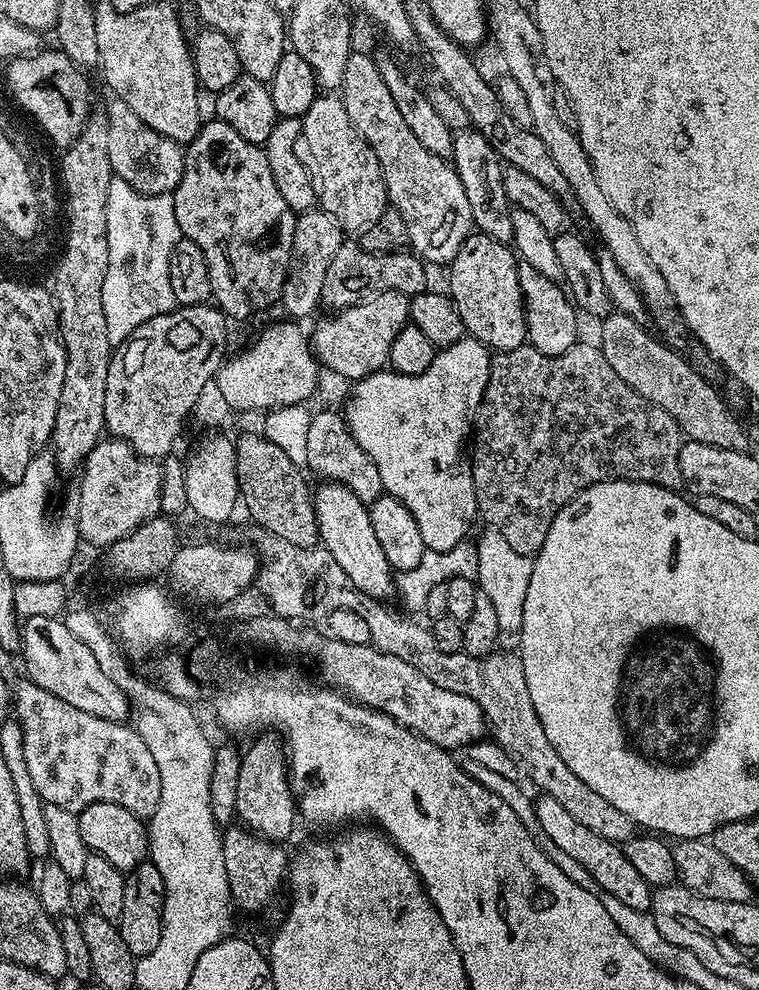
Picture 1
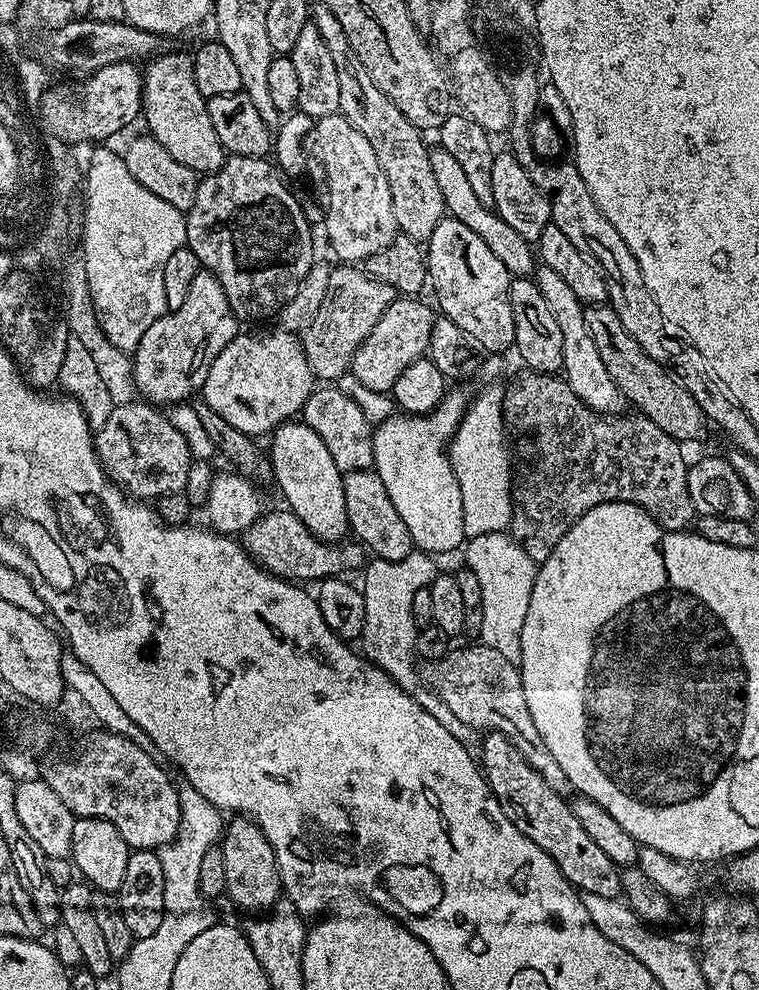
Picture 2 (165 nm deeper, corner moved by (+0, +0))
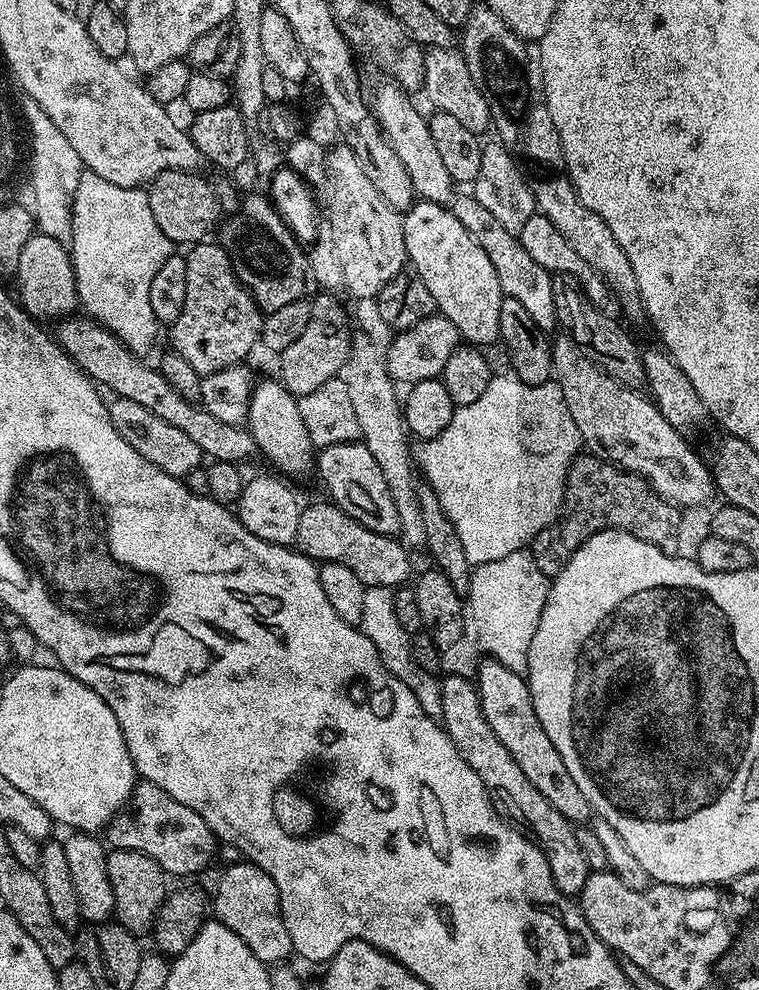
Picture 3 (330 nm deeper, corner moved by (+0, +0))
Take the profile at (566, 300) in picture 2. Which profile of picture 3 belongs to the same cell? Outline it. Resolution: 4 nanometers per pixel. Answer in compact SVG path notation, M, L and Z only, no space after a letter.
M563 335L551 341L552 375L554 383L562 390L562 398L566 398L570 418L574 418L574 426L578 426L583 447L601 460L609 460L635 476L644 477L663 500L670 501L677 508L687 510L702 507L711 498L712 492L714 496L714 481L709 465L696 457L695 450L683 440L684 436L662 416L647 395L618 383L573 342L571 335Z

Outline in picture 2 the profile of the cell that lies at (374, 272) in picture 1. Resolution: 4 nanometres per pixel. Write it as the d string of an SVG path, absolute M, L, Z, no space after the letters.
M344 262L330 271L330 282L326 290L326 298L322 298L322 306L318 306L318 314L314 314L314 322L304 329L302 343L310 370L317 381L335 382L343 372L349 371L352 358L358 346L366 340L366 334L378 326L378 318L386 314L386 310L398 298L391 286L386 282L378 282L368 275L363 267Z

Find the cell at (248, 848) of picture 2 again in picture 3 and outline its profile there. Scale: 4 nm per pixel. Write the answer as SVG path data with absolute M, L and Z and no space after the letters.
M251 862L232 864L220 876L216 884L216 896L211 897L210 904L214 909L215 919L224 924L258 958L265 966L280 966L287 956L293 955L290 942L290 930L286 930L286 922L280 916L280 899L278 886L274 886L274 878L266 870Z

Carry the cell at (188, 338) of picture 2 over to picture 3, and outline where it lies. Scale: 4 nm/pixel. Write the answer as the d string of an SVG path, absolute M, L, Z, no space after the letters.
M201 242L191 245L186 252L186 302L182 302L182 314L170 325L172 332L171 351L182 354L190 366L201 374L218 372L247 361L252 347L260 344L260 331L264 325L265 313L261 312L256 299L240 284L234 274L228 252L219 243Z

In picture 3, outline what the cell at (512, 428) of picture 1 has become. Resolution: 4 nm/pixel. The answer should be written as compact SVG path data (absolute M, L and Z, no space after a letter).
M581 454L568 467L564 487L564 507L548 528L533 538L530 551L538 570L550 578L556 577L566 562L595 532L603 528L616 528L629 532L642 542L661 548L666 553L677 551L676 539L680 536L681 509L668 500L663 500L642 476L611 464L609 460L591 454Z

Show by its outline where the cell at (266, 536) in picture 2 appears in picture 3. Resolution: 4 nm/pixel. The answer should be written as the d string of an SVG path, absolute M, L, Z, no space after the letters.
M331 502L301 507L294 548L317 562L342 566L345 573L351 574L355 583L364 588L382 586L395 590L407 585L413 575L409 549L397 537L366 530L362 522L354 522L350 514Z

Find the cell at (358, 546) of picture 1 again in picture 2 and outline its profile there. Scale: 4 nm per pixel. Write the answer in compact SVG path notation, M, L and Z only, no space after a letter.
M293 418L279 424L271 433L270 476L276 479L284 495L287 511L294 513L320 540L340 542L349 535L346 518L346 494L344 473L334 466L330 450L326 450L322 438L310 430L310 426Z

